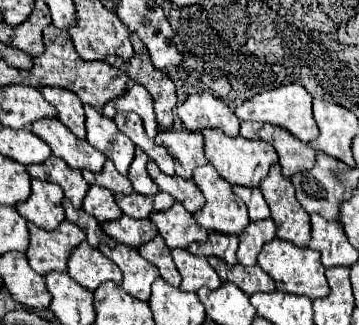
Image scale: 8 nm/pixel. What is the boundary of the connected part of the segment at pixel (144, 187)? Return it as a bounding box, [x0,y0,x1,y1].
[127,150,159,196]

